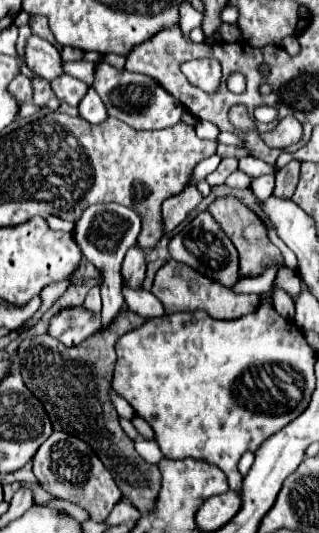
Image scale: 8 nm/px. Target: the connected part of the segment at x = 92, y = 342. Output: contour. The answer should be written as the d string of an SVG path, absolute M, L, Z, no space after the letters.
M124 311L110 325L106 325L102 331L96 331L76 347L66 347L64 343L60 343L50 335L24 339L18 347L20 373L24 385L34 393L38 401L42 401L54 429L68 431L74 433L76 437L82 437L82 441L86 441L94 451L98 451L98 457L102 457L106 469L110 469L110 473L116 477L124 497L132 501L132 505L142 515L154 511L162 487L160 483L162 475L156 465L144 461L136 453L134 441L122 431L118 423L118 415L108 391L110 391L112 369L116 361L114 355L116 341L124 333L144 325L146 321L148 319L142 315Z

